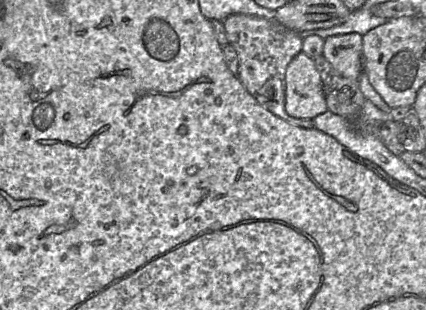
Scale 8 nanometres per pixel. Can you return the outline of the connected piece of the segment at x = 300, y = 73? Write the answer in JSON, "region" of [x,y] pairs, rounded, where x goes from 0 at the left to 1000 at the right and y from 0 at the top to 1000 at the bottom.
{"region":[[[709,165],[671,223],[669,355],[685,377],[730,387],[770,355],[739,194]]]}

